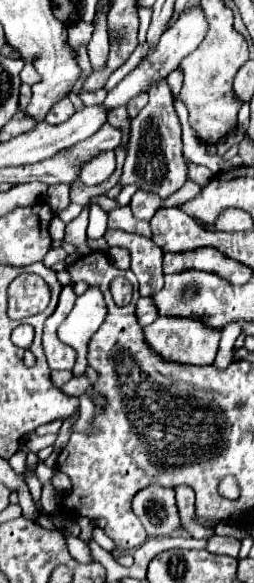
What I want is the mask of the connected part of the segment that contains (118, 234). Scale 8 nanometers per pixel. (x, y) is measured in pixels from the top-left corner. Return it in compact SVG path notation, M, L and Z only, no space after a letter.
M108 229L104 235L108 245L120 245L132 255L132 271L140 281L142 295L152 295L164 287L162 283L162 251L152 239L124 233L120 229Z

